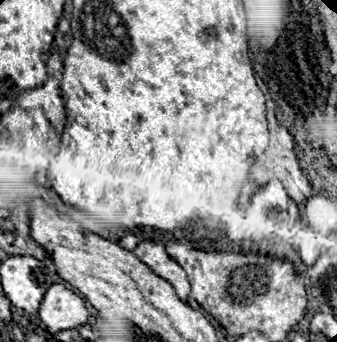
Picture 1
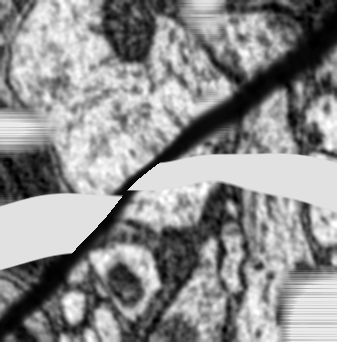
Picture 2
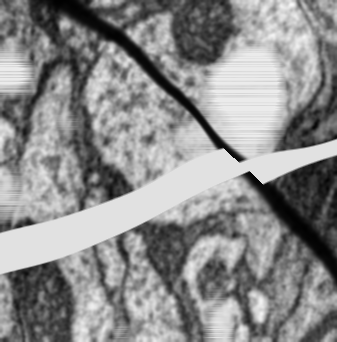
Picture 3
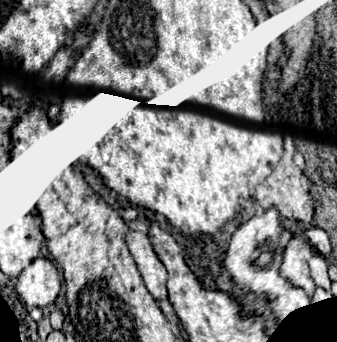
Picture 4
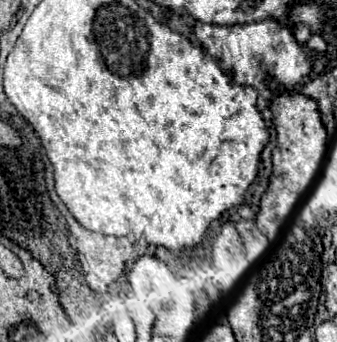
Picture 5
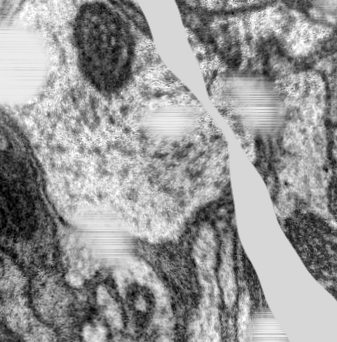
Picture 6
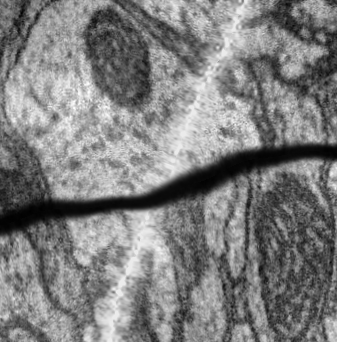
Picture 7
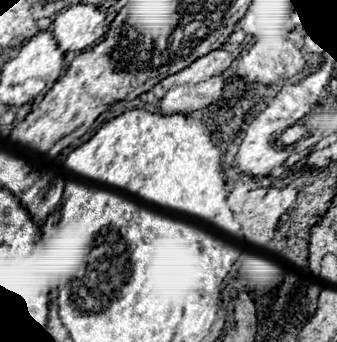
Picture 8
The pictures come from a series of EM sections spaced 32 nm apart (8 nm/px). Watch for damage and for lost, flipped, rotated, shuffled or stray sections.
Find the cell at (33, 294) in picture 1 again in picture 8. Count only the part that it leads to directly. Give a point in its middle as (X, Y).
(35, 67)

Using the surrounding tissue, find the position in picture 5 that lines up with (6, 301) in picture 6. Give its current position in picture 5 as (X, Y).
(34, 300)

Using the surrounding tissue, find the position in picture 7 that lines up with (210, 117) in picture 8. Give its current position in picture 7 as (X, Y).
(193, 211)

